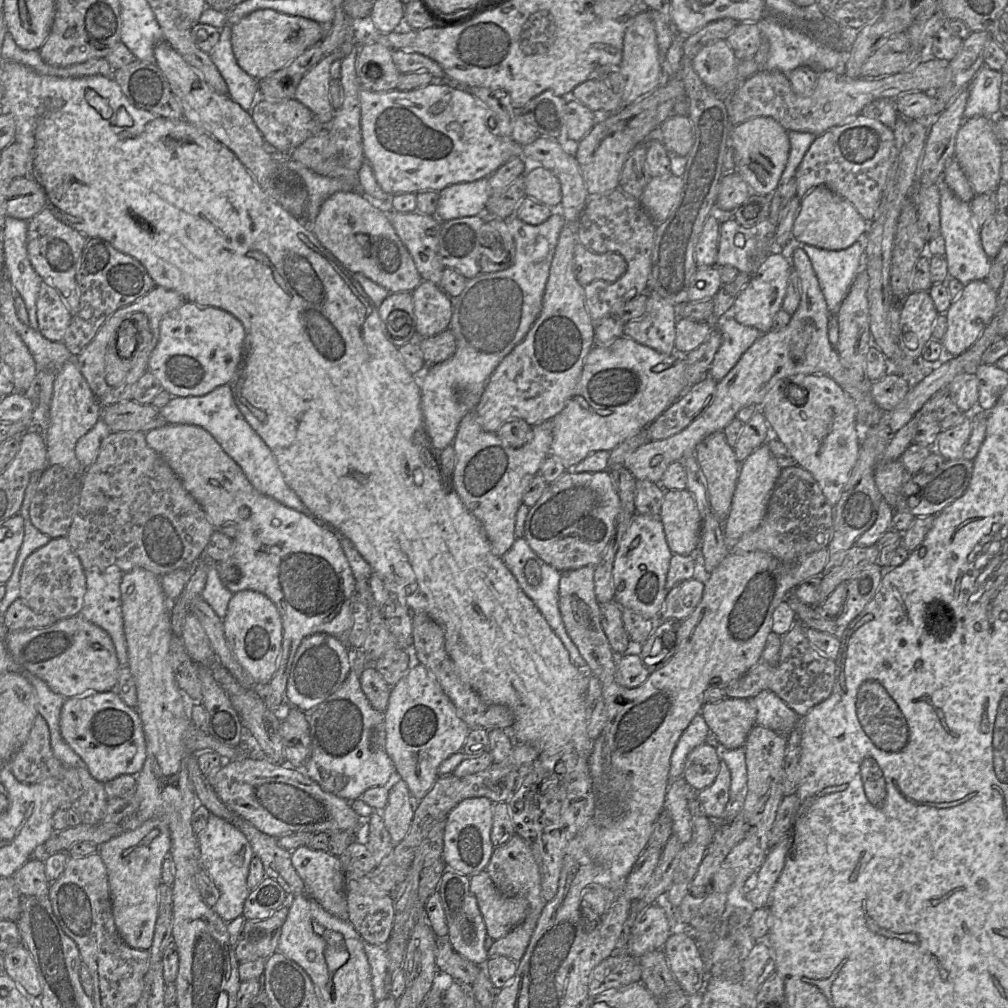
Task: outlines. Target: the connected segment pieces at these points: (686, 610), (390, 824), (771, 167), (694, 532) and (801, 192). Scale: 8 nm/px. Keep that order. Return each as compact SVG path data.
M697 572L695 577L681 581L672 587L667 592L661 619L686 619L701 601L706 580L706 572Z
M402 779L389 788L388 802L382 815L385 826L394 844L399 844L407 835L414 818L416 800Z
M760 116L733 126L730 140L735 153L736 171L752 193L771 195L779 186L781 174L788 161L790 141L788 131L770 117Z
M687 488L665 490L660 519L672 553L696 556L701 543L703 519Z
M859 114L849 122L832 127L815 138L795 173L796 196L801 200L813 188L825 186L848 200L864 220L871 222L876 216L894 162L892 128Z

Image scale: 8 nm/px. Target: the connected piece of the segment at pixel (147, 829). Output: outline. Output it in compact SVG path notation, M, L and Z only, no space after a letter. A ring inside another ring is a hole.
M152 818L135 830L117 835L99 846L107 870L115 926L129 947L149 950L158 917L162 863L171 849L170 830L165 821Z

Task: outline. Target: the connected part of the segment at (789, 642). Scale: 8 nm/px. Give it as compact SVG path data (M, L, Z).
M798 619L782 636L778 662L771 666L761 660L739 679L725 687L730 698L752 699L763 690L777 694L799 717L804 717L815 705L827 699L836 681L836 660L821 654L809 642L807 627Z

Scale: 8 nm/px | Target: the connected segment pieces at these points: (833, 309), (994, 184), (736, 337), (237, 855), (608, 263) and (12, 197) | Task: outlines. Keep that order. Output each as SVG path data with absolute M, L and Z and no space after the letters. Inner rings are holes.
M791 238L788 243L802 248L808 255L827 302L829 312L836 316L842 301L863 262L863 241L857 241L843 250L825 250Z
M977 116L963 121L956 135L955 159L965 173L975 194L996 190L1001 181L1002 149L993 132L994 117Z
M731 315L718 318L715 327L722 336L722 343L710 366L709 376L719 381L762 333L754 327L742 325Z
M213 814L210 815L205 829L197 836L200 864L220 892L220 897L212 908L228 923L243 914L244 903L250 892L247 877L254 856L252 847L241 831Z
M579 241L574 248L573 272L577 281L585 286L595 280L612 282L627 270L627 263L617 252L594 253Z
M29 176L12 181L6 195L6 216L29 221L45 207L42 189Z

